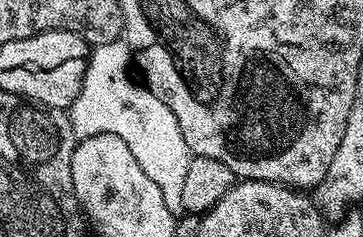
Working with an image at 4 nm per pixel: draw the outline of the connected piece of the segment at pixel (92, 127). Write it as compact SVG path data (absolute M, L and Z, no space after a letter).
M123 41L92 47L82 89L78 97L74 97L72 106L67 108L67 117L77 140L94 137L97 133L114 133L122 137L138 165L142 165L146 177L162 189L168 208L173 213L183 212L182 185L186 182L186 169L190 169L194 157L192 150L186 145L186 137L182 137L182 129L178 129L178 117L174 117L152 91L128 76L131 63L132 53Z

